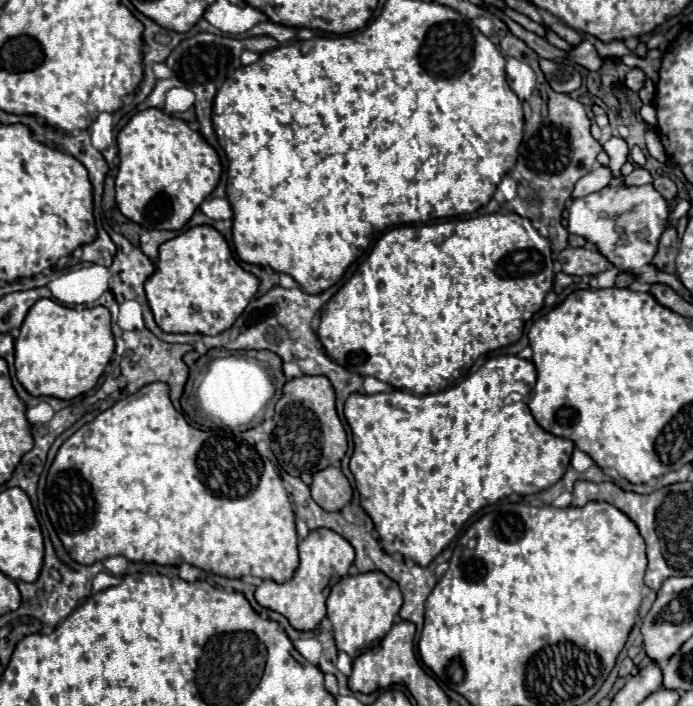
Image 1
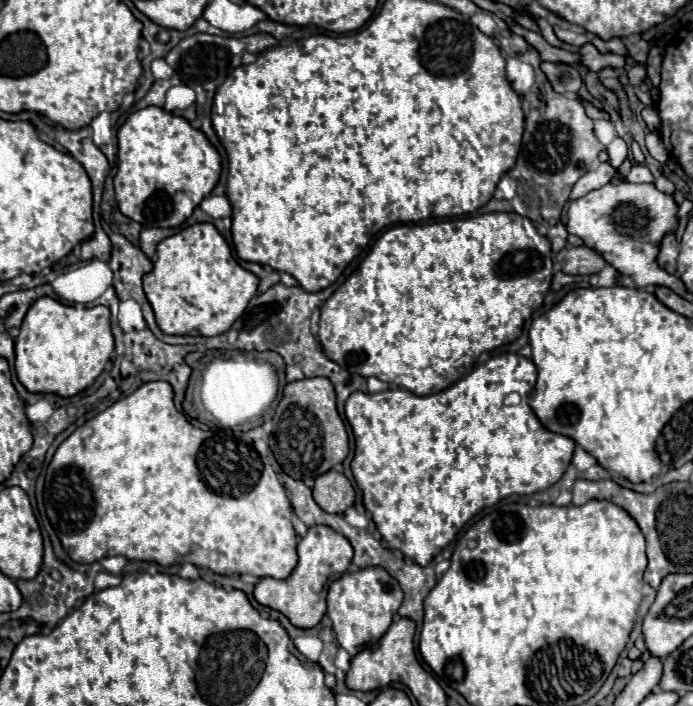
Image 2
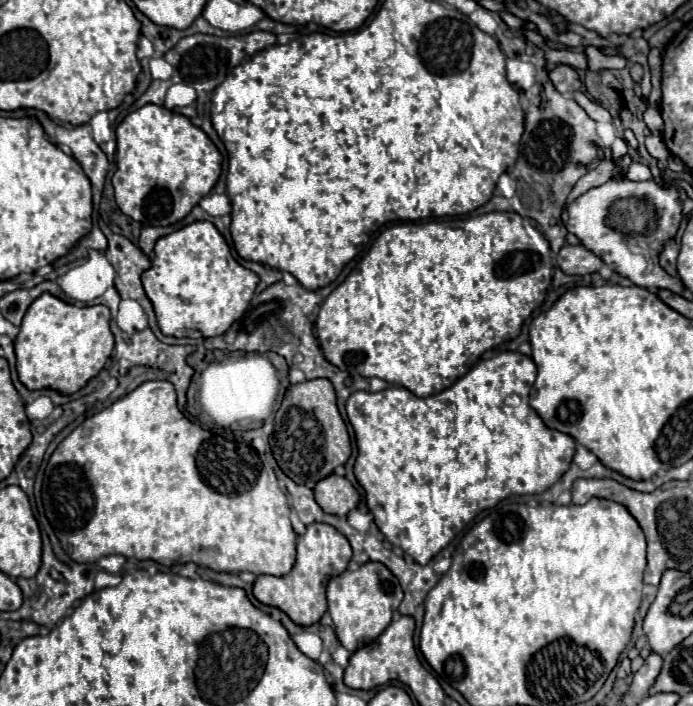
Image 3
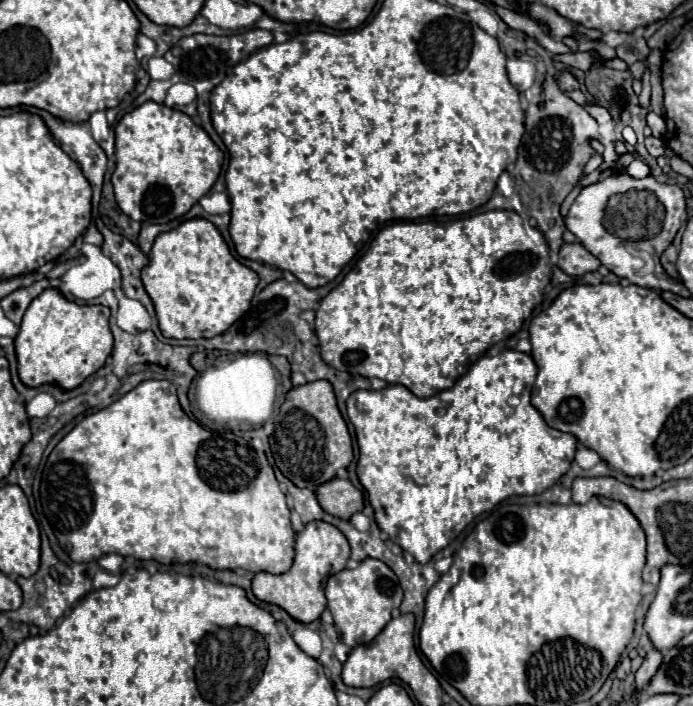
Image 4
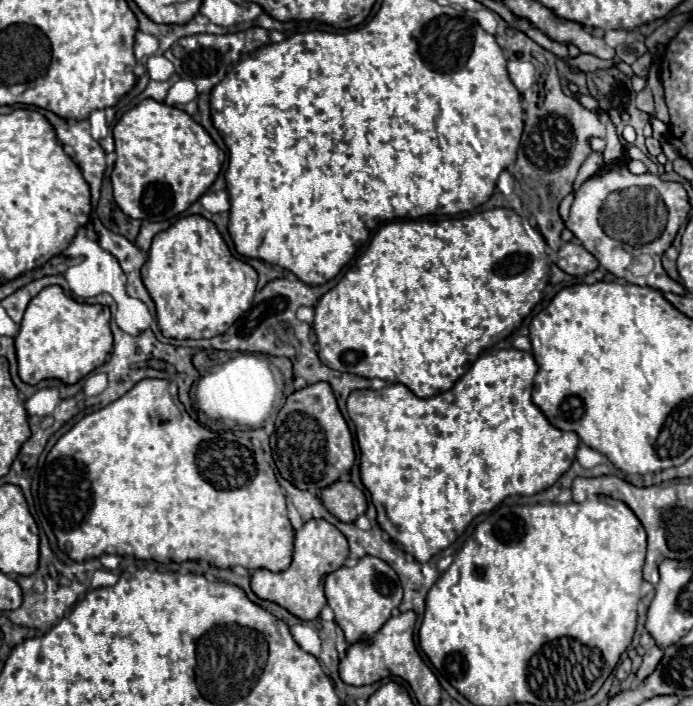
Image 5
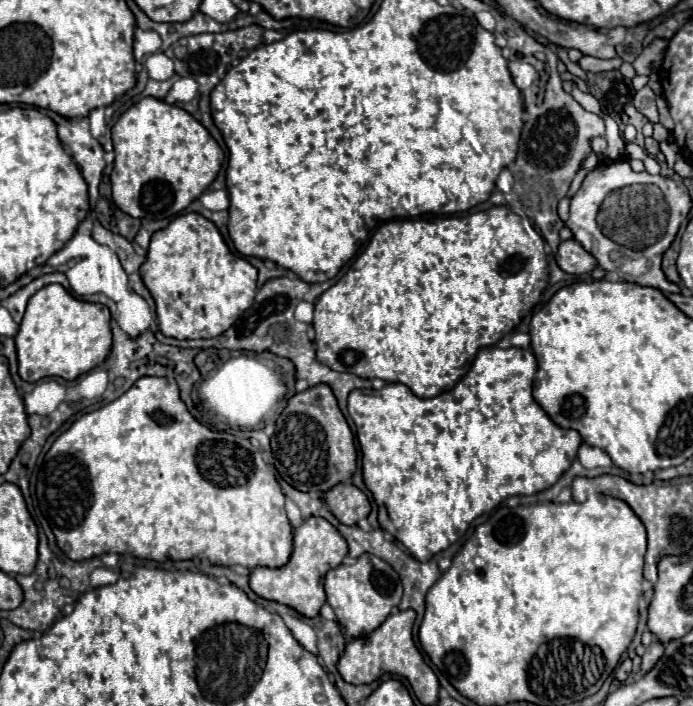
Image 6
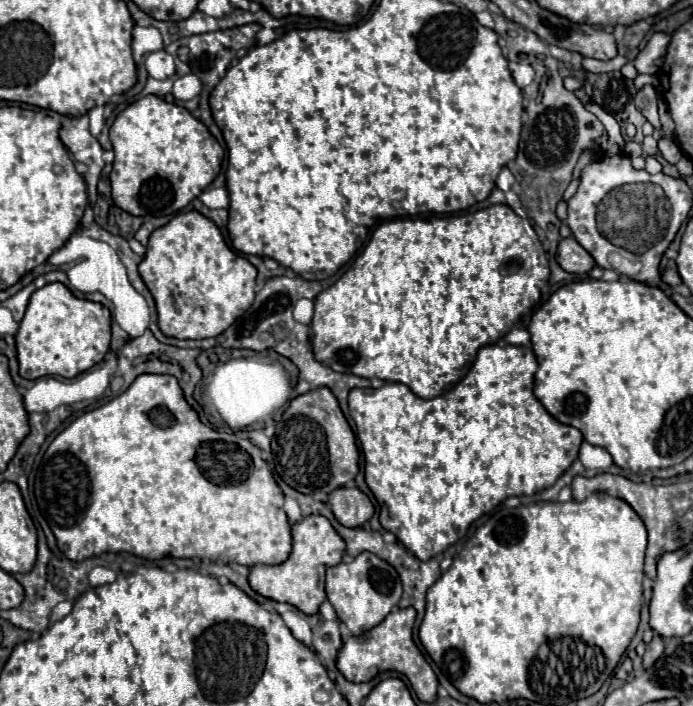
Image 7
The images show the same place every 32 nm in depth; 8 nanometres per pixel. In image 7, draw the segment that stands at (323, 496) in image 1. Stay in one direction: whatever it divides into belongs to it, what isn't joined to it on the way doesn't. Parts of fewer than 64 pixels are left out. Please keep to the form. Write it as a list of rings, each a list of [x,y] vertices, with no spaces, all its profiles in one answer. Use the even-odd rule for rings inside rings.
[[[340,486],[334,492],[330,492],[328,506],[334,512],[336,520],[348,528],[356,528],[364,524],[374,512],[370,498],[358,488],[350,488],[350,486]]]

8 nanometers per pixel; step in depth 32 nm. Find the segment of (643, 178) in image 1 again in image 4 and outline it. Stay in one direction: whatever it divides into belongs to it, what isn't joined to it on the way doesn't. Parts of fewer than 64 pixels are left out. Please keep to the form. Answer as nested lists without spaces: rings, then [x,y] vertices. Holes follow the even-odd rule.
[[[634,160],[634,162],[626,168],[626,172],[628,172],[632,178],[646,178],[646,176],[650,176],[650,168],[648,168],[644,162],[638,162],[638,160]]]

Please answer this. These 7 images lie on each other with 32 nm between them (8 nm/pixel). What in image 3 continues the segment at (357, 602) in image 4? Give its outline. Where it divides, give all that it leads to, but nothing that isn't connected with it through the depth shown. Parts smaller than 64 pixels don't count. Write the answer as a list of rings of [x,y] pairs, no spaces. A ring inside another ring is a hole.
[[[364,564],[358,570],[346,570],[340,576],[332,578],[326,588],[328,596],[328,614],[332,616],[336,636],[340,644],[354,654],[364,644],[374,642],[392,622],[394,610],[402,602],[402,588],[398,580],[382,564]]]

